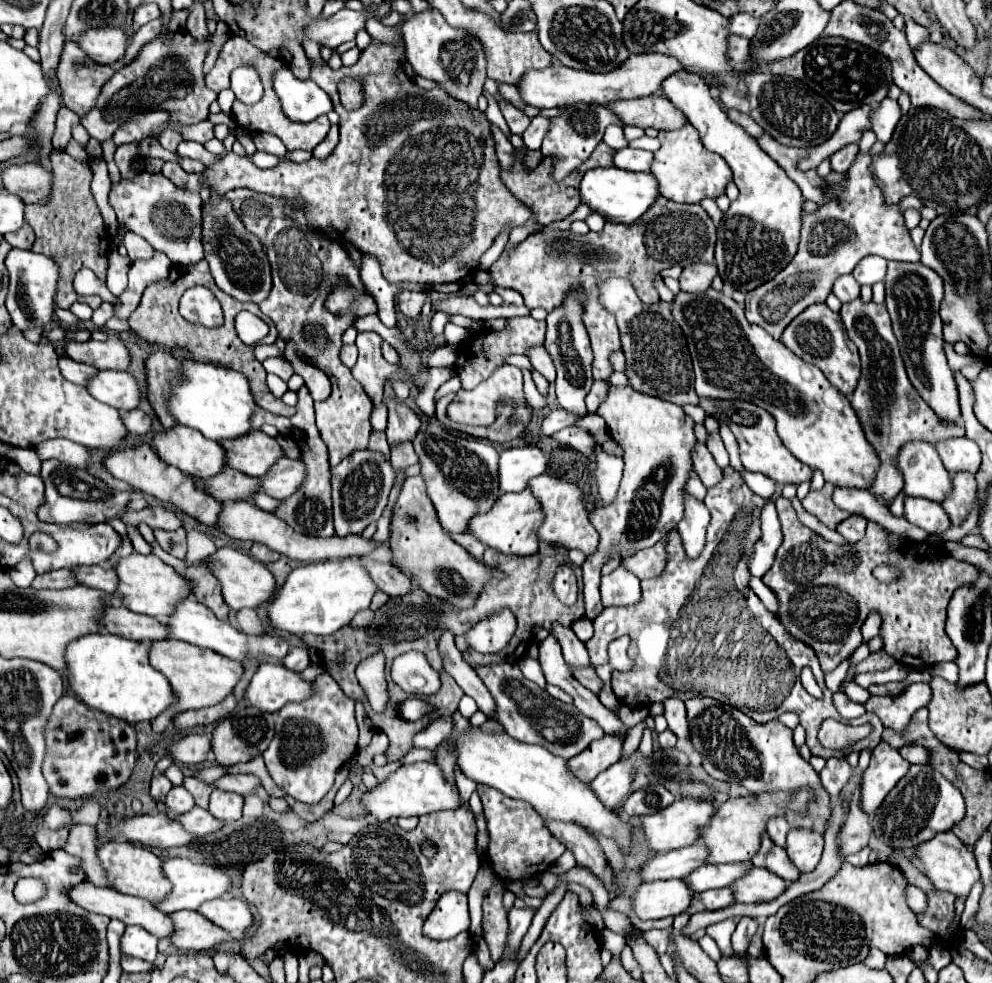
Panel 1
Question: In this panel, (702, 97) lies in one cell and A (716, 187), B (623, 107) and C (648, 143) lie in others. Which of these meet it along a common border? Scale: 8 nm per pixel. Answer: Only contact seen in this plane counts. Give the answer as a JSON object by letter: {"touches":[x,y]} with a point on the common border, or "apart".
{"A":{"touches":[712,150]},"B":{"touches":[676,107]},"C":"apart"}

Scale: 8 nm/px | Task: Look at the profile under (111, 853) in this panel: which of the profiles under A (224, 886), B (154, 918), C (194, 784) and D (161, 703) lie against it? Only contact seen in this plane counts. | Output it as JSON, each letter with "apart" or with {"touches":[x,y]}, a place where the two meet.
{"A":{"touches":[168,879]},"B":{"touches":[132,895]},"C":"apart","D":"apart"}

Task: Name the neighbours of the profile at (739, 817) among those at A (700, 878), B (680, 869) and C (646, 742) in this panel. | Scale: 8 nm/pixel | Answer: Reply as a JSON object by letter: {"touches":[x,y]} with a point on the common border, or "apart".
{"A":{"touches":[728,862]},"B":{"touches":[706,849]},"C":"apart"}

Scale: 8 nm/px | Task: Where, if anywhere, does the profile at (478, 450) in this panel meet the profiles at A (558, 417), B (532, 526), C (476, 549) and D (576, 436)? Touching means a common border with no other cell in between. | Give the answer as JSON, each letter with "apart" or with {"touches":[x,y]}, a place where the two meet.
{"A":"apart","B":{"touches":[482,513]},"C":{"touches":[459,533]},"D":"apart"}

